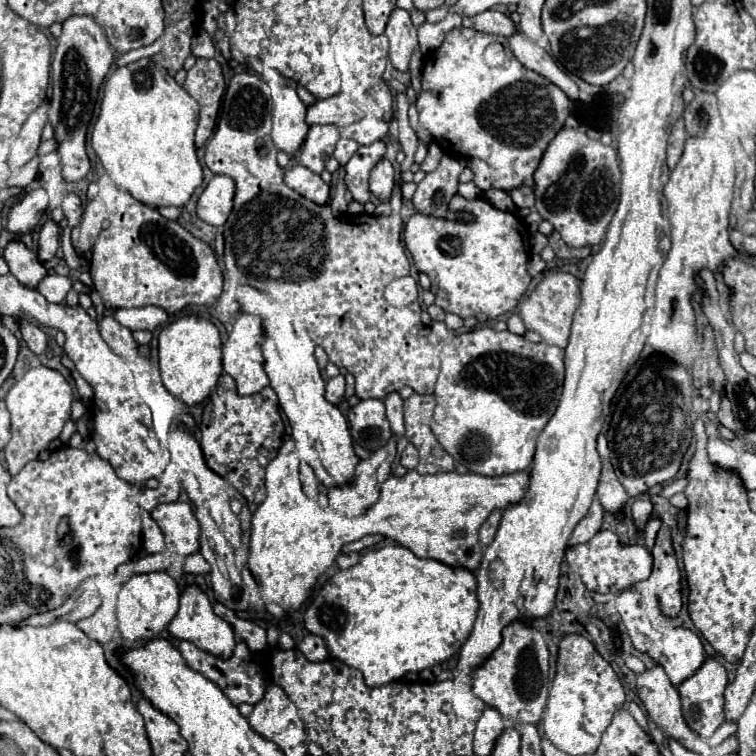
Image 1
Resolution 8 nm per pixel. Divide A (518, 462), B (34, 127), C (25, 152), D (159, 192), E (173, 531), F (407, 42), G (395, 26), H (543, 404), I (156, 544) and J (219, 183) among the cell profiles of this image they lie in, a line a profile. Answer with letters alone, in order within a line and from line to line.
A H
B C
D
E
F G
I
J

